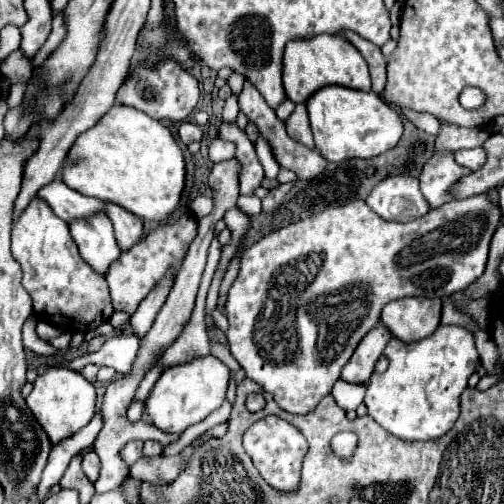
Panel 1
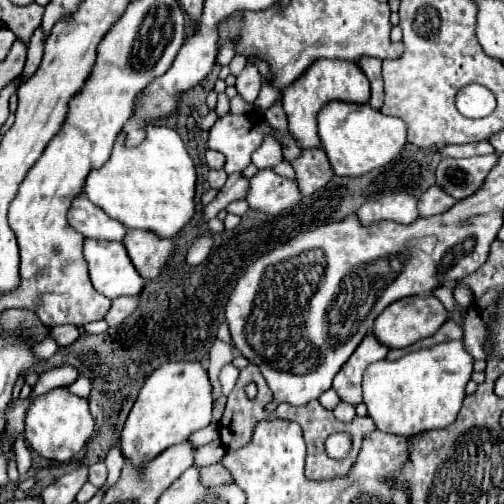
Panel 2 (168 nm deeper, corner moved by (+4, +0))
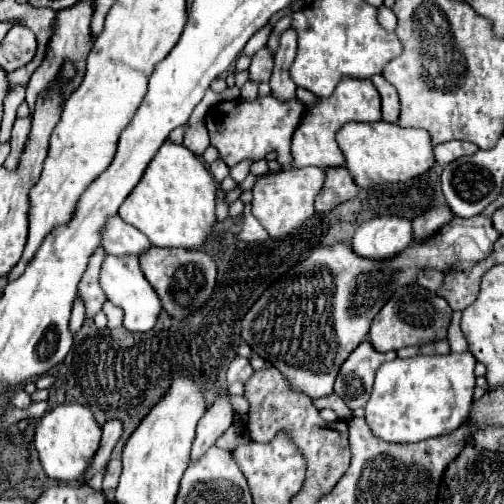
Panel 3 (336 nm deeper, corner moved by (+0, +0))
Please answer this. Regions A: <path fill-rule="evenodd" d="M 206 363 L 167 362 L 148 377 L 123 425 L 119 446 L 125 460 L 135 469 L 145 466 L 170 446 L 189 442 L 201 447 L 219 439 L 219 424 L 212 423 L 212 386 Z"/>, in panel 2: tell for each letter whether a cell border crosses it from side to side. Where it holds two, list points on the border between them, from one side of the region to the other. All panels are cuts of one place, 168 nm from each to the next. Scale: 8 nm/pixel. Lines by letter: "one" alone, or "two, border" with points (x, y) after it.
A: two, border (211, 422), (196, 430), (187, 440)

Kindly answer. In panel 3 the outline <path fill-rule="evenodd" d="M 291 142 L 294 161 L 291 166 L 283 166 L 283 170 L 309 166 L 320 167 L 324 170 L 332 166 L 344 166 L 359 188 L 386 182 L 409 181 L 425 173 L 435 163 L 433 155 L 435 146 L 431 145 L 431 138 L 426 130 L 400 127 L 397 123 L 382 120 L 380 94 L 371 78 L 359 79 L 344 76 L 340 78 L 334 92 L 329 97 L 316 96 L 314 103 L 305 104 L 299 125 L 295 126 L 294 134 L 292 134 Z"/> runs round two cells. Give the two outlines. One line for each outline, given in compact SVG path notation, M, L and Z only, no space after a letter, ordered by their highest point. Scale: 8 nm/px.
M348 76L340 78L329 97L316 96L314 103L305 104L299 125L295 126L292 134L293 164L283 166L282 169L315 166L324 170L332 166L343 166L344 156L335 138L341 125L349 121L371 123L379 120L382 120L381 98L371 78L359 79Z
M379 120L371 123L349 121L335 135L344 156L343 166L359 188L386 182L409 181L430 169L435 163L429 133L424 129L400 127L397 123Z

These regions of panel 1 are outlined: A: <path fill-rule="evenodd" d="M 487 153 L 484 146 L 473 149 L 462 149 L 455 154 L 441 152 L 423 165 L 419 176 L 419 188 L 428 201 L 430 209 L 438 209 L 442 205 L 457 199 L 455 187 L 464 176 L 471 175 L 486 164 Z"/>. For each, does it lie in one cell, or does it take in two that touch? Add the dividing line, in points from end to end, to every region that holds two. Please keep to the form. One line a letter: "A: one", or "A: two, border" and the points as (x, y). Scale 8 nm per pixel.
A: two, border (454, 154), (453, 157), (458, 164), (472, 171)

